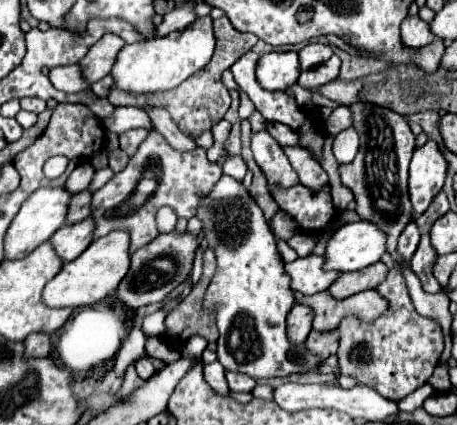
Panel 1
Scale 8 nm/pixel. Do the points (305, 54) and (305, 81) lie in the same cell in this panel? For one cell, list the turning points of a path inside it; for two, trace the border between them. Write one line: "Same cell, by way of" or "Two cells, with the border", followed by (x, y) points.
Two cells, with the border (301, 71), (309, 70), (315, 68), (316, 66), (320, 66), (320, 64), (324, 64), (324, 62), (327, 62), (335, 53)

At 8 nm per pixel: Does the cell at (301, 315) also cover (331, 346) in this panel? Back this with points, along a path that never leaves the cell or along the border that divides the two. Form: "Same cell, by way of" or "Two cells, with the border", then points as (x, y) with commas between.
Two cells, with the border (305, 345), (306, 340), (308, 339), (308, 336), (310, 335), (310, 332), (313, 329)

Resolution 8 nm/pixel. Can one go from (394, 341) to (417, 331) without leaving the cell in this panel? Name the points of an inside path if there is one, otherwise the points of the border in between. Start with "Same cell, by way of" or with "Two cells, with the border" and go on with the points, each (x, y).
Same cell, by way of (413, 331)

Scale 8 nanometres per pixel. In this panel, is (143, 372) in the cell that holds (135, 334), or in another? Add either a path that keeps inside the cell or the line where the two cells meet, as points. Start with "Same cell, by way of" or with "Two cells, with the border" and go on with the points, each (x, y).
Two cells, with the border (138, 359), (148, 358), (149, 360), (152, 360), (152, 362), (154, 362), (154, 366), (156, 366), (157, 372)

